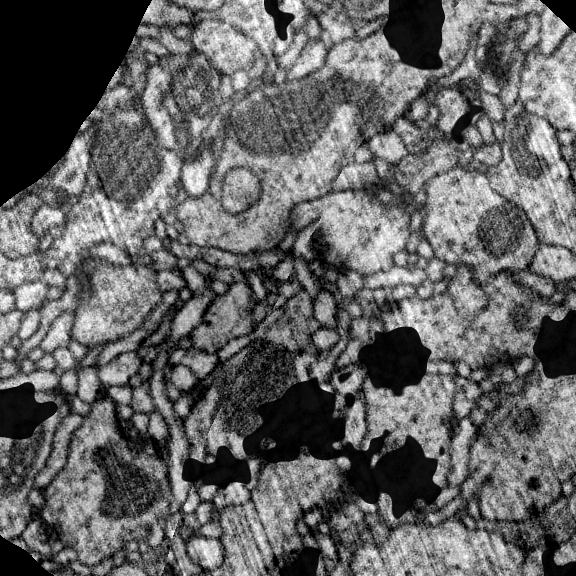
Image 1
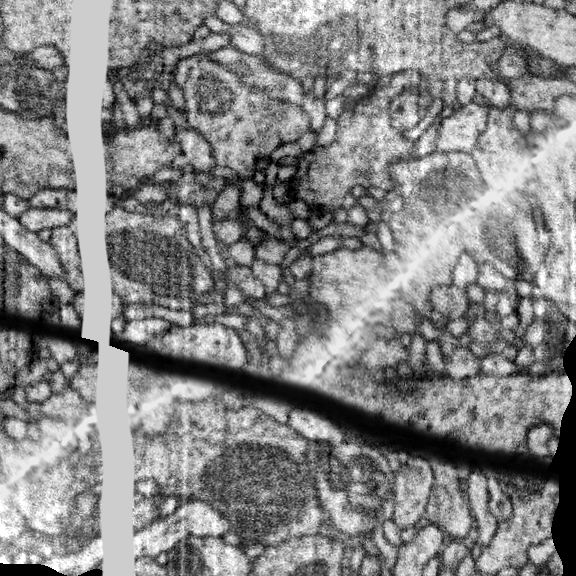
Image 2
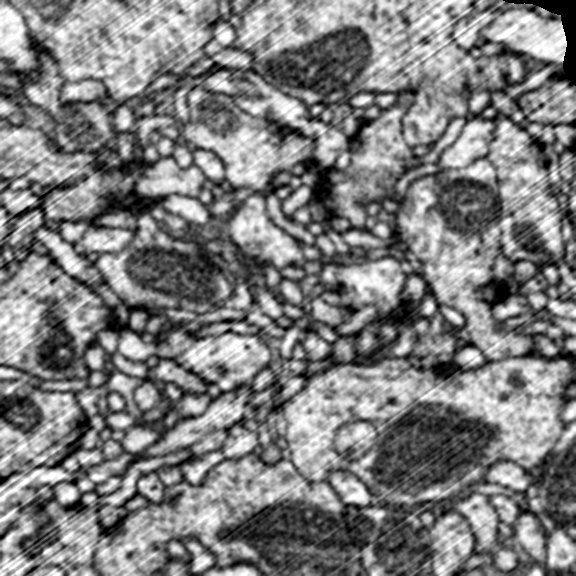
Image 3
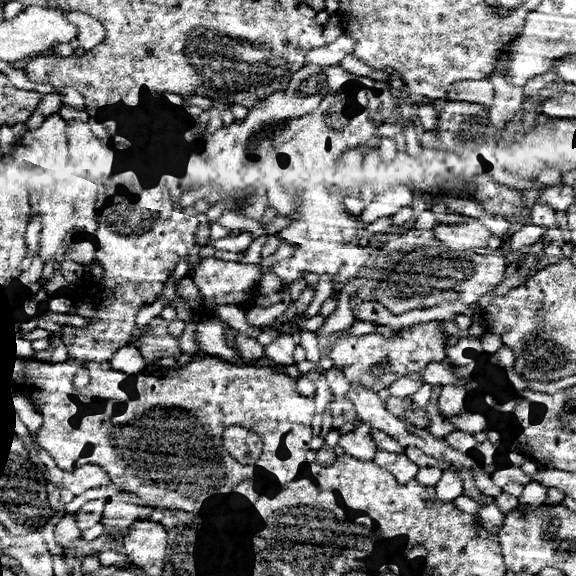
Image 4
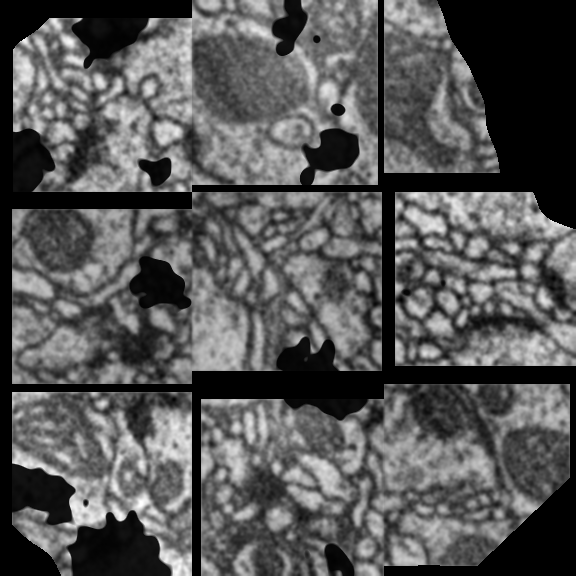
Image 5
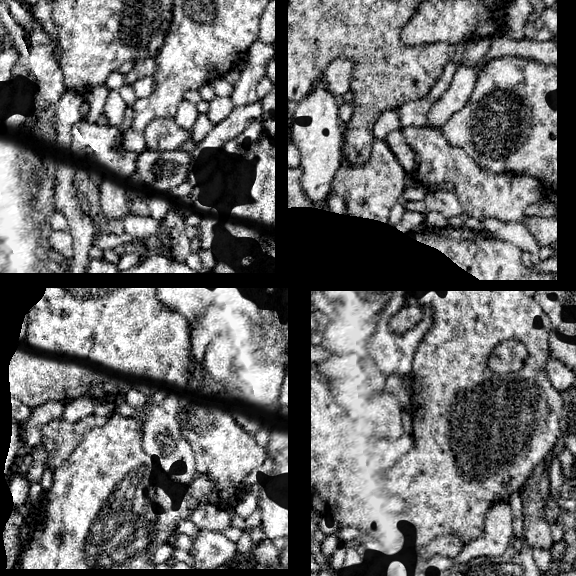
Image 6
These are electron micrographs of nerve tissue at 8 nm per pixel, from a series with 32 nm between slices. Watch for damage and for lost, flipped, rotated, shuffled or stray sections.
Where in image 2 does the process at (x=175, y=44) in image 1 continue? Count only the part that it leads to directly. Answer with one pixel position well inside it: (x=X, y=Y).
(x=389, y=554)

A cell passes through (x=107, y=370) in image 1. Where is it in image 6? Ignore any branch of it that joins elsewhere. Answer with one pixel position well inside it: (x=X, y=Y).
(x=163, y=133)

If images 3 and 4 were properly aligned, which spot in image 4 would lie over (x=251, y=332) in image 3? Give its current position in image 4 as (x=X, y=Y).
(x=346, y=334)

